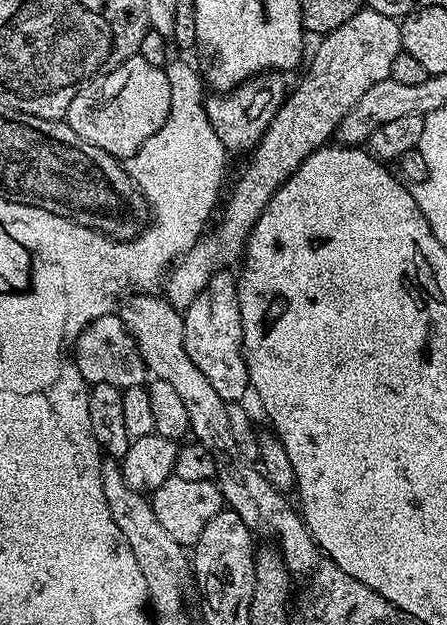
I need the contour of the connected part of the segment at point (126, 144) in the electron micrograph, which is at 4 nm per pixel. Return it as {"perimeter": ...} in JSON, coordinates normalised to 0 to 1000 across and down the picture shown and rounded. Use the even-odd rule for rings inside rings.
{"perimeter":[[[304,90],[280,96],[260,112],[248,112],[242,118],[226,118],[188,130],[179,136],[172,154],[163,154],[154,166],[145,194],[163,205],[163,211],[172,211],[172,218],[199,224],[199,230],[244,243],[255,253],[282,256],[298,251],[324,224],[369,198],[378,179],[380,131],[371,125],[367,107],[345,106],[333,102],[333,96]]]}

